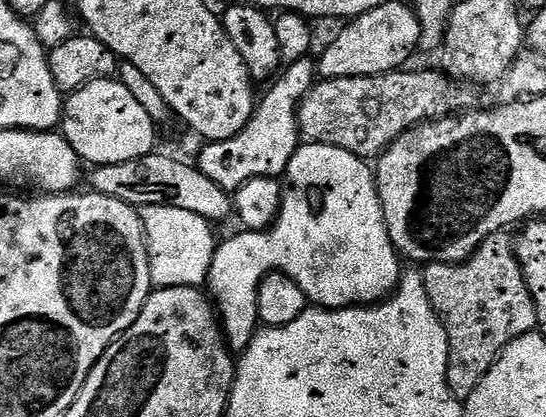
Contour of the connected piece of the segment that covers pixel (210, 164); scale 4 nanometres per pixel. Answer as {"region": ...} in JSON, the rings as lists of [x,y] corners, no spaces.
{"region":[[[306,56],[286,65],[272,81],[272,88],[260,97],[252,118],[235,138],[210,141],[204,145],[205,149],[195,157],[198,170],[213,182],[219,182],[219,186],[231,194],[235,194],[239,186],[251,182],[251,178],[284,177],[291,158],[301,145],[298,106],[318,78],[316,61],[312,57]]]}

